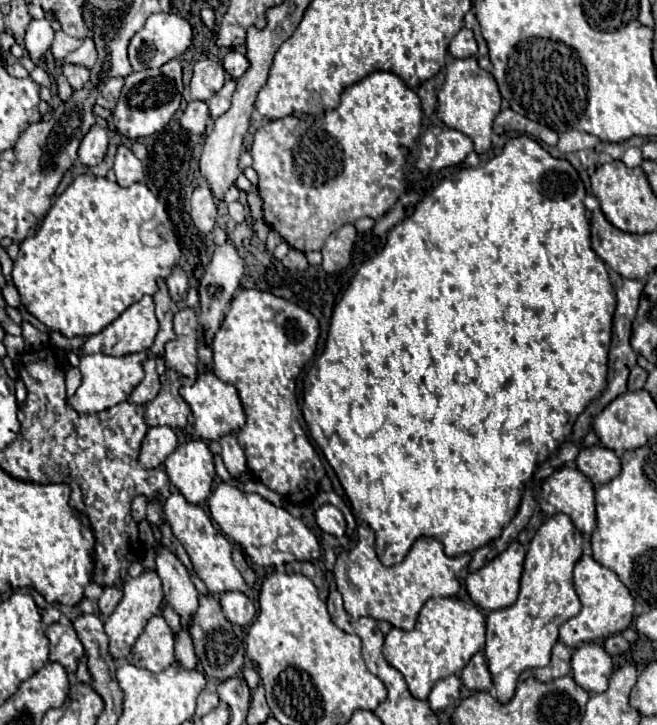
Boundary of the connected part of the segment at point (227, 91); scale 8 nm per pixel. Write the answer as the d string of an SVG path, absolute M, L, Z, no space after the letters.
M228 78L224 82L224 86L220 88L220 92L216 92L216 96L212 96L208 100L208 106L210 106L210 116L212 118L218 118L220 114L224 114L228 108L230 108L230 98L234 94L234 88L236 88L236 80Z

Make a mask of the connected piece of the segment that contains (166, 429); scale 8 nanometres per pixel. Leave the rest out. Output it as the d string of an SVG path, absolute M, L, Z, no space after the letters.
M154 426L146 432L142 450L140 450L140 462L146 468L160 468L164 460L176 450L178 438L170 426Z

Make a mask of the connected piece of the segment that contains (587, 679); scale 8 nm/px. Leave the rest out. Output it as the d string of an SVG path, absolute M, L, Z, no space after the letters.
M586 642L572 654L570 660L572 678L586 692L604 692L608 688L608 678L612 674L612 660L602 648L602 644Z

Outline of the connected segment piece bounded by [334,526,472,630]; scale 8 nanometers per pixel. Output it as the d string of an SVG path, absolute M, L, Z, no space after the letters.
M360 526L356 546L350 552L340 552L336 558L334 580L344 598L344 610L352 618L372 616L376 620L388 620L400 630L412 630L428 596L454 596L459 591L458 574L468 566L470 558L470 554L450 558L436 538L422 536L412 544L400 564L386 568L374 552L374 532L368 526Z

